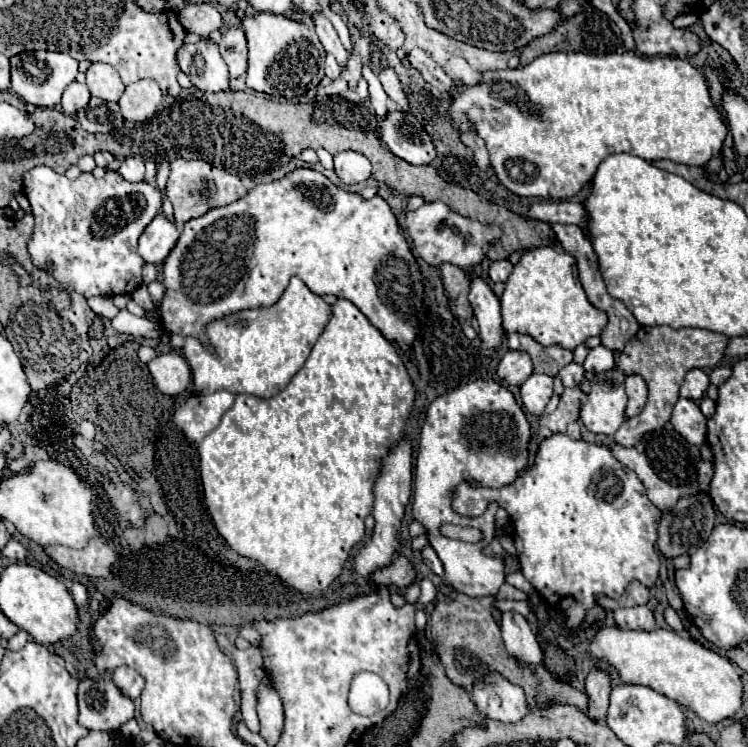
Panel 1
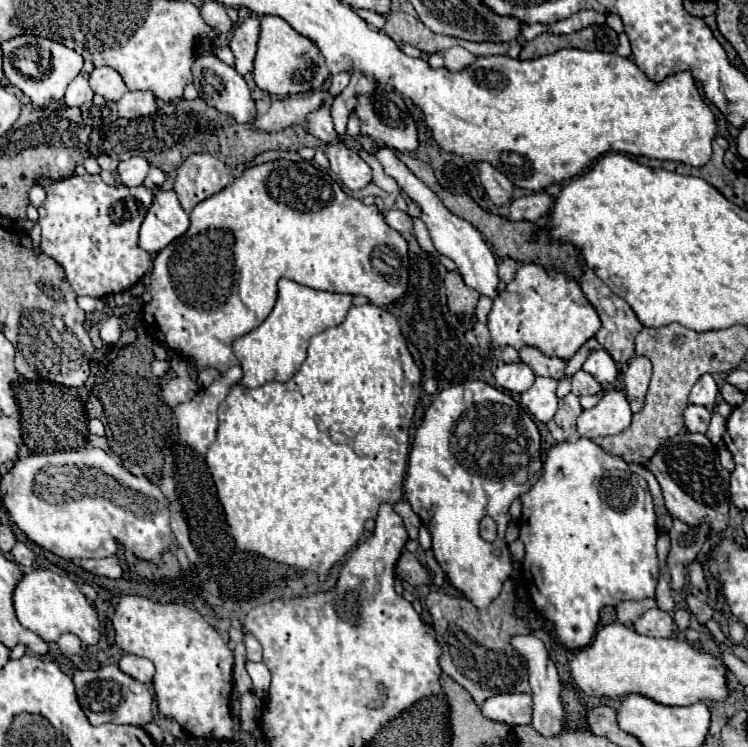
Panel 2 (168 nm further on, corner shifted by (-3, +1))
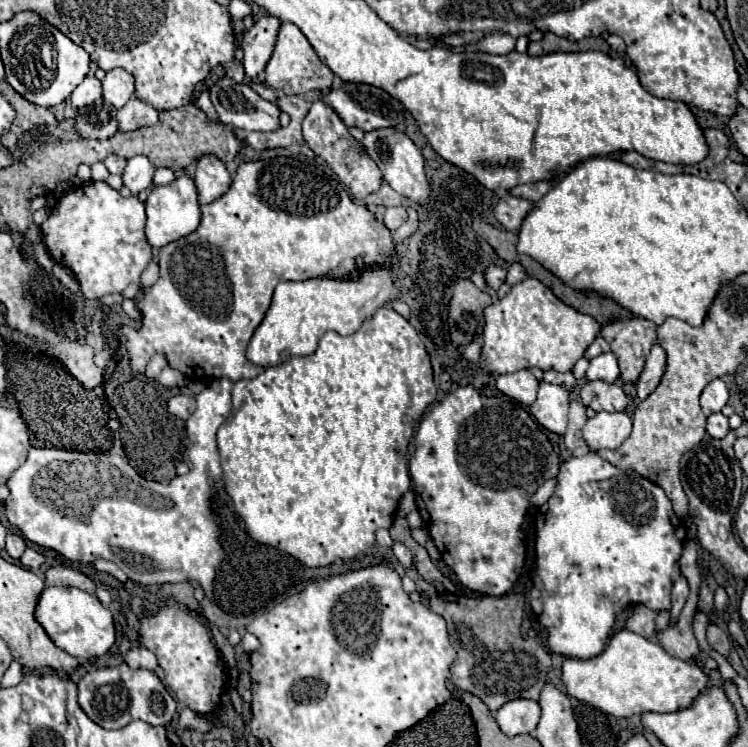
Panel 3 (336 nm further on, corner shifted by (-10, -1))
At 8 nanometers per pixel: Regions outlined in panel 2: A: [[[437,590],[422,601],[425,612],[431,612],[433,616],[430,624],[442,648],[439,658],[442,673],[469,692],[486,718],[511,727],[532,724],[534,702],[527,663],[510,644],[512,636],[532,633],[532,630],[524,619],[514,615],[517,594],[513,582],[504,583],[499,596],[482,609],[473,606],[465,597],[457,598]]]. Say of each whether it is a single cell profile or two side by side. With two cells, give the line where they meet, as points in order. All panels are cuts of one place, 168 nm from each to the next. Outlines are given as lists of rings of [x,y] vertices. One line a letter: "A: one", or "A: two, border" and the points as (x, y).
A: two, border (531, 695), (527, 692), (499, 693), (491, 695), (481, 705)

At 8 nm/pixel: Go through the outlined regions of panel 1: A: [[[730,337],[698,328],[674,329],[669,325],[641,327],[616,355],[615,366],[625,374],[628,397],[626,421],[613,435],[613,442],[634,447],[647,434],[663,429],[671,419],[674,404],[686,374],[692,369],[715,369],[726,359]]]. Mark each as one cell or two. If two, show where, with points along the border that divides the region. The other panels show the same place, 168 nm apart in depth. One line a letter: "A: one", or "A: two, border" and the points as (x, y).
A: two, border (625, 374), (639, 374), (647, 387), (647, 397), (641, 411), (635, 416), (626, 418)

